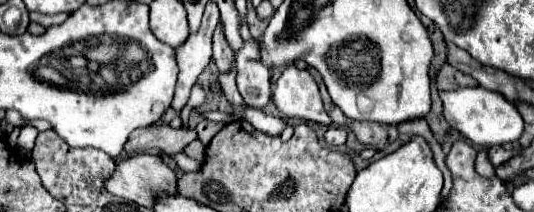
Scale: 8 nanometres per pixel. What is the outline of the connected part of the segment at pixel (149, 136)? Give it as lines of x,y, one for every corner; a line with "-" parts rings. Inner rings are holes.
150,125
130,135
124,151
128,155
134,155
134,153
144,153
146,149
150,151
154,149
154,151
164,151
168,155
174,155
174,153
180,153
182,147
194,139
197,139
197,133
192,129
172,129
170,125

